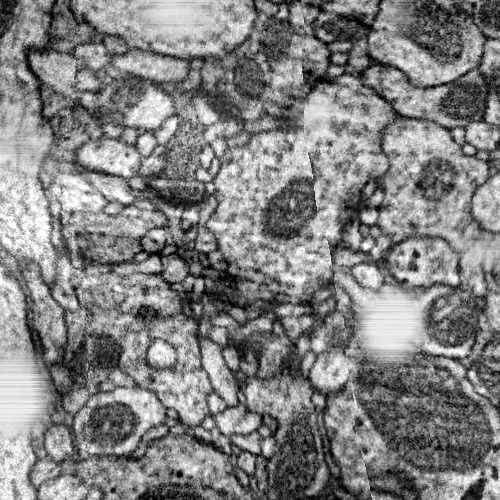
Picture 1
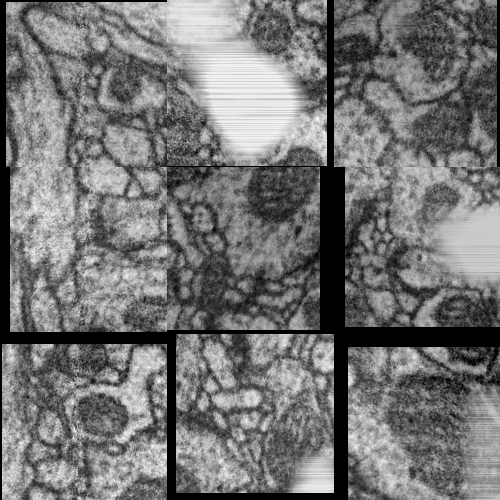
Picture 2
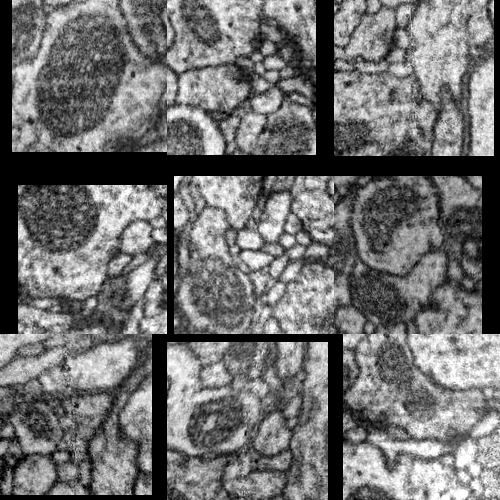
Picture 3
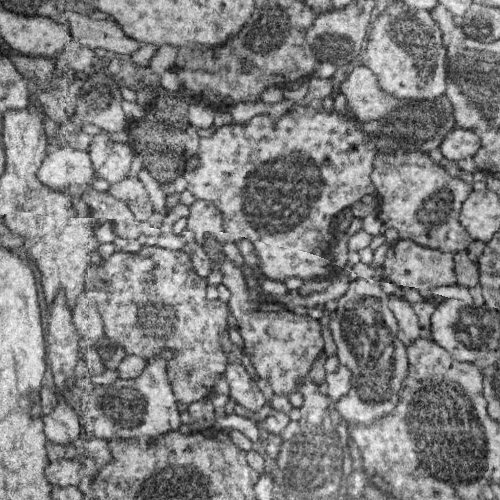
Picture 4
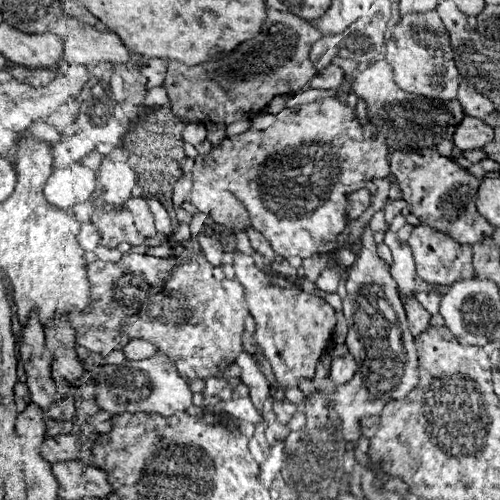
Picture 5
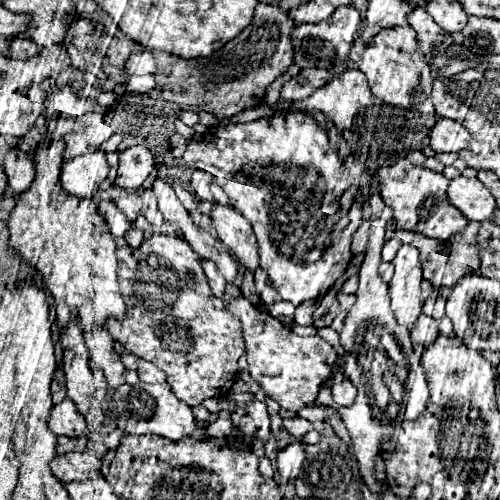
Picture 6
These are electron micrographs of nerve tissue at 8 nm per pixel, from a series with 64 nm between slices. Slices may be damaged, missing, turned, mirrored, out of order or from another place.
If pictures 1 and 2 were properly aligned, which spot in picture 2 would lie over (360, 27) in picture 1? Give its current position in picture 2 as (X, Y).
(367, 43)

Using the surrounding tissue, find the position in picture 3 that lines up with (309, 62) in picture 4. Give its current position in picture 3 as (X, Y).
(357, 397)

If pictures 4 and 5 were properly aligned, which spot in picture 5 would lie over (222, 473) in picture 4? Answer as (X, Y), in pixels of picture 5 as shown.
(224, 457)

